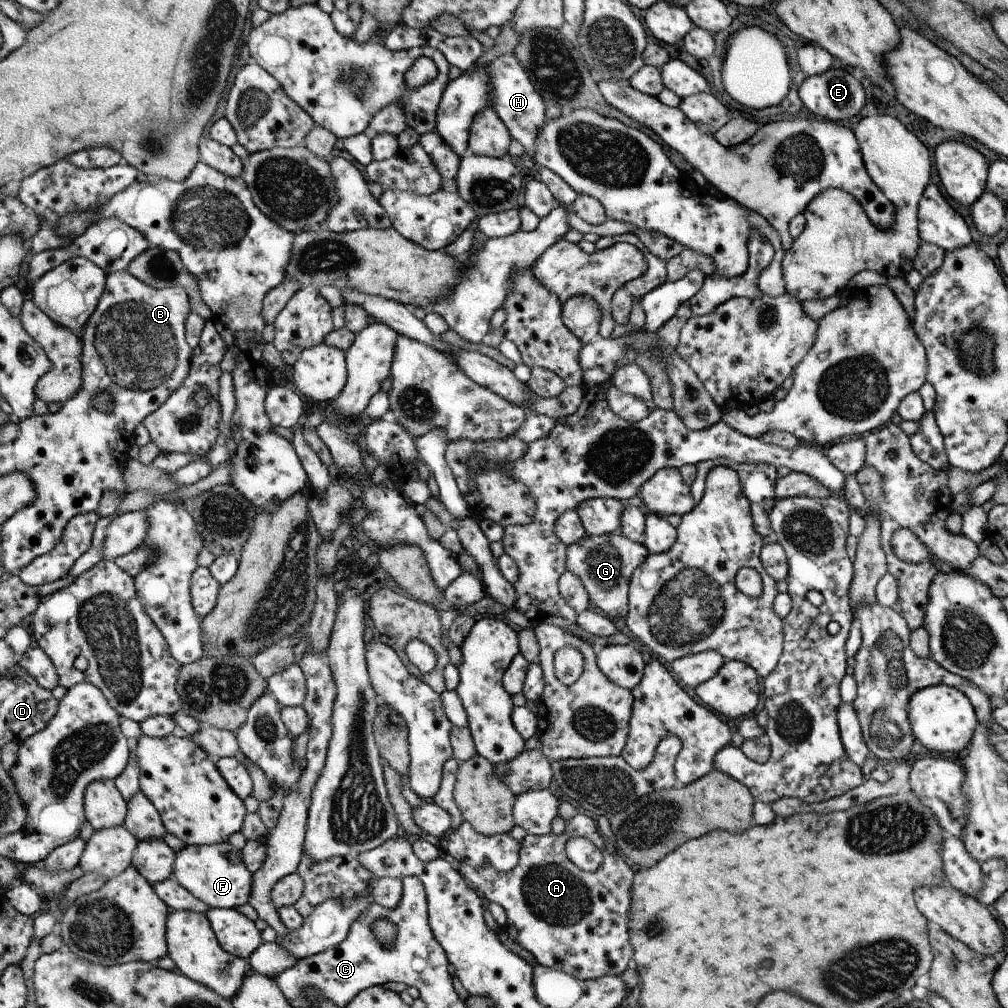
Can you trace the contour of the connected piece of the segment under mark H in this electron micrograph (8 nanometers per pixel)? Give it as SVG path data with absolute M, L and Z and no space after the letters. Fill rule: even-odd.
M503 54L486 65L491 76L491 87L489 104L496 110L497 115L505 121L506 128L510 134L524 146L525 152L533 157L534 145L537 134L546 122L546 102L543 96L532 86L524 67L514 54Z

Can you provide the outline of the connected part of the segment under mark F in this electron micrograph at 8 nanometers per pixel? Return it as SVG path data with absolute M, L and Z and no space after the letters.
M228 842L205 846L186 845L175 855L176 880L211 909L236 909L241 904L248 903L249 896L252 895L254 876L246 868L241 850Z

